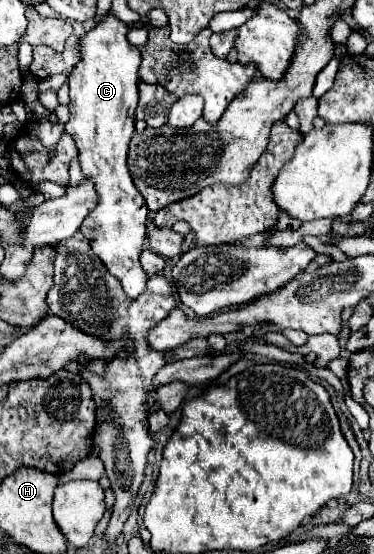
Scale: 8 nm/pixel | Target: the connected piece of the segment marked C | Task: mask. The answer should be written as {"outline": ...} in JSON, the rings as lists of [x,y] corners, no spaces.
{"outline":[[[107,16],[83,36],[81,62],[69,74],[71,86],[71,118],[65,124],[65,132],[75,140],[79,150],[79,166],[87,180],[93,182],[97,192],[97,206],[85,216],[81,232],[89,238],[93,252],[101,258],[107,270],[119,278],[123,292],[129,300],[135,300],[149,280],[139,262],[143,240],[147,234],[147,204],[131,182],[125,158],[129,140],[135,132],[135,108],[137,108],[137,82],[139,82],[139,50],[127,42],[129,26],[115,16]]]}

